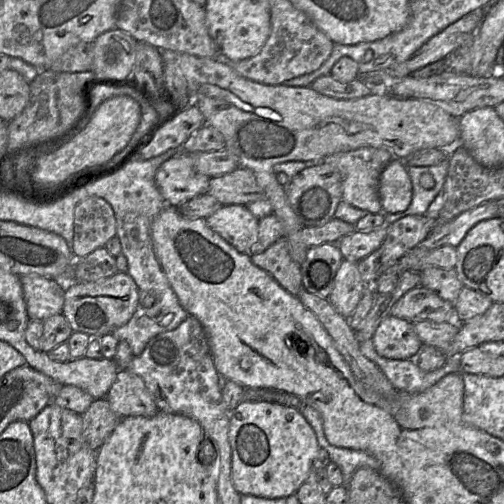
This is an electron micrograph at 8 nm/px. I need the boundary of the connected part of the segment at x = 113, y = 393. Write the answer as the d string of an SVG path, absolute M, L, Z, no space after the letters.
M118 370L106 399L121 418L153 417L159 412L142 378L128 370Z

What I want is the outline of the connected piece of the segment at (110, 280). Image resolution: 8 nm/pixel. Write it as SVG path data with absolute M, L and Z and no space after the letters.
M126 272L94 282L75 283L64 292L61 314L70 324L73 332L81 332L91 337L101 337L125 325L139 305L140 290L133 278Z

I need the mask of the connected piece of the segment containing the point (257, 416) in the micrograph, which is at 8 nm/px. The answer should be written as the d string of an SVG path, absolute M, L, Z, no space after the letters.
M243 399L230 413L232 481L241 495L288 498L312 471L320 446L313 428L300 411L275 402Z

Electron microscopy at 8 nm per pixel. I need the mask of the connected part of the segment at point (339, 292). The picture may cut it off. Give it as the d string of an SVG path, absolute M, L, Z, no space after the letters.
M343 259L334 278L334 286L328 296L335 310L348 319L358 305L365 290L358 262Z

